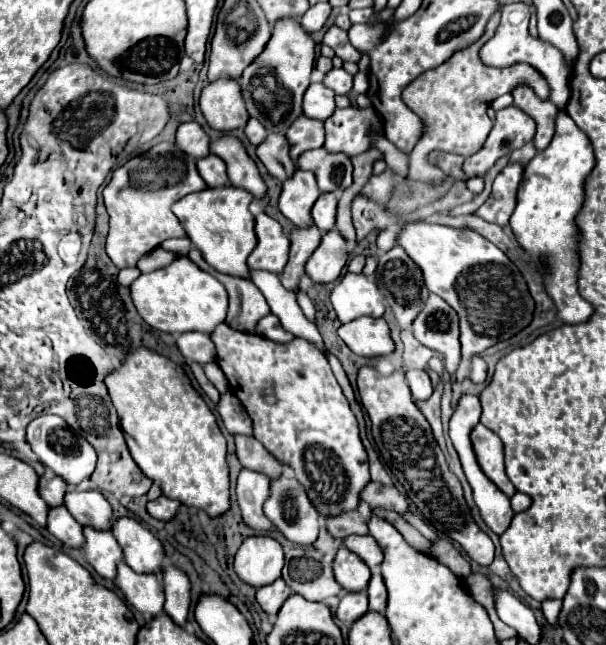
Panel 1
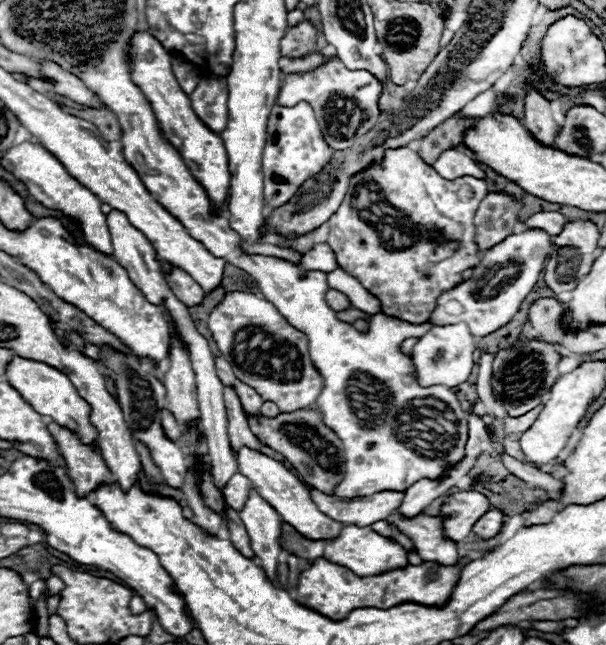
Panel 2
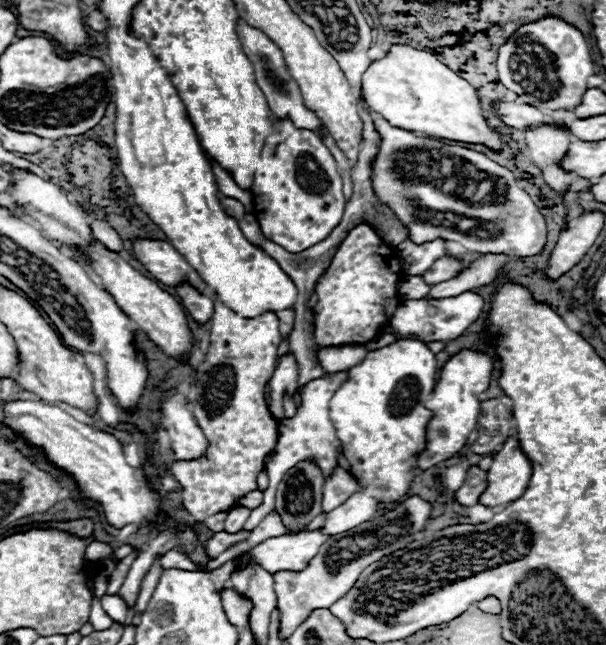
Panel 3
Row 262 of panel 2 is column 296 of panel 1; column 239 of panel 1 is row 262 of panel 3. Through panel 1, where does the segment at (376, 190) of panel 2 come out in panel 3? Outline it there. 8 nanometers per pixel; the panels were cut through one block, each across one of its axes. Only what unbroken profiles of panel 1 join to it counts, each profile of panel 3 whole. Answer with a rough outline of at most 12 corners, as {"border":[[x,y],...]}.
{"border":[[354,226],[316,284],[320,348],[366,344],[400,298],[396,252]]}

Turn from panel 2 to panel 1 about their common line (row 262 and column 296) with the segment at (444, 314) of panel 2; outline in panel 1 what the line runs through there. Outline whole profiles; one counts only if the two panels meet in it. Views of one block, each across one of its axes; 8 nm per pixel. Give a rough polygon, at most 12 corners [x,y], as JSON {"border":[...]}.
{"border":[[296,478],[270,482],[264,514],[294,544],[310,546],[318,510]]}

